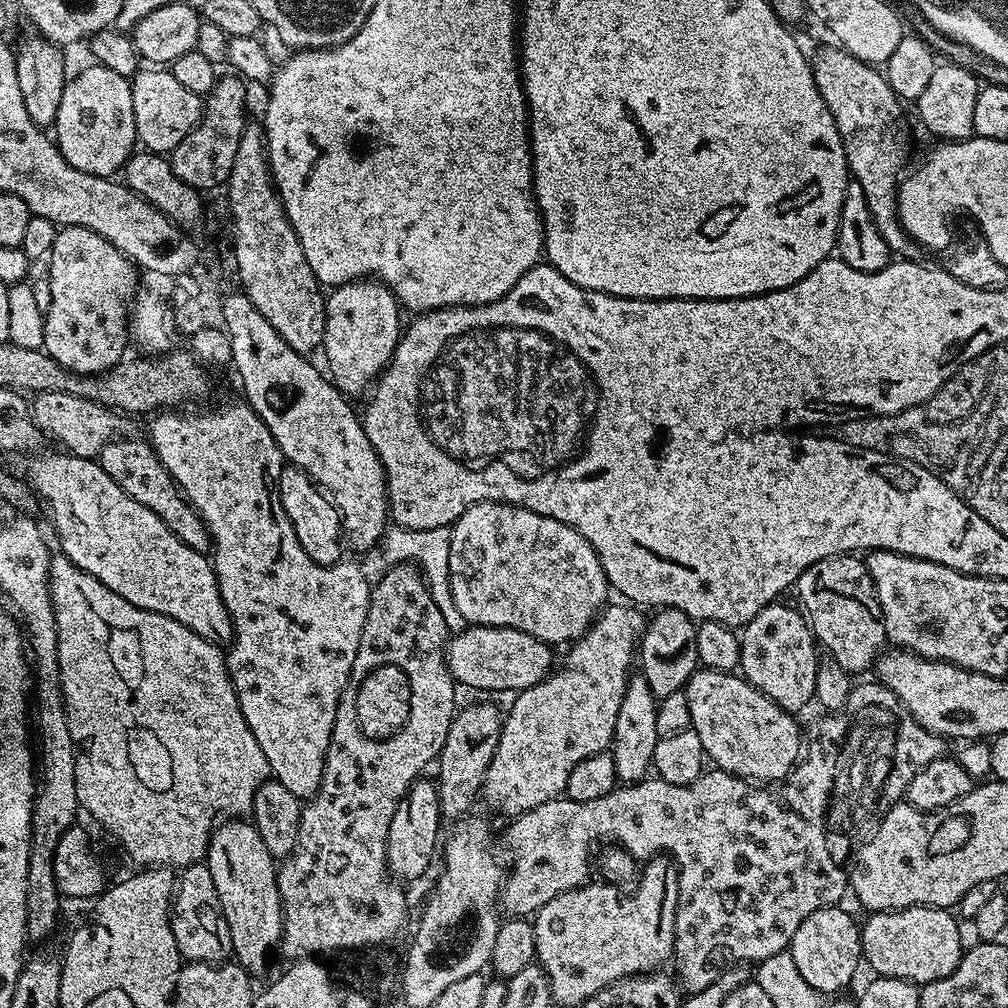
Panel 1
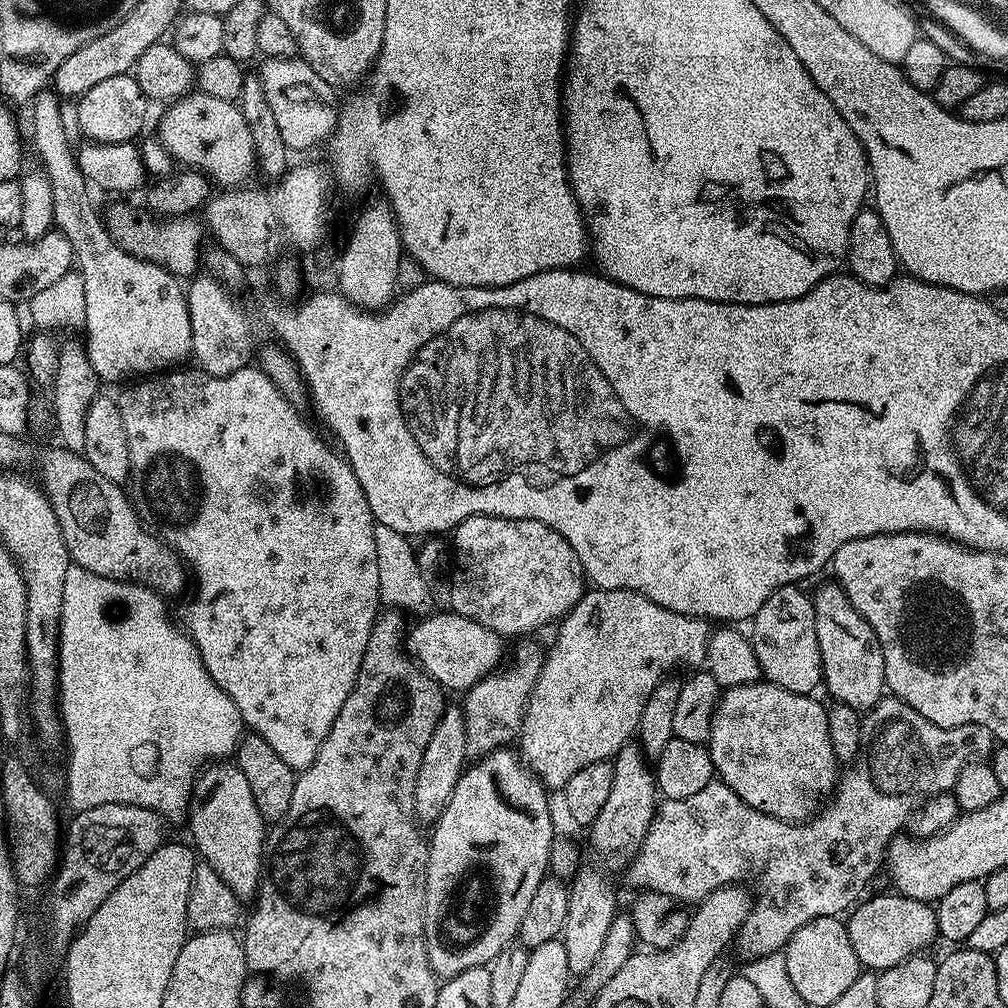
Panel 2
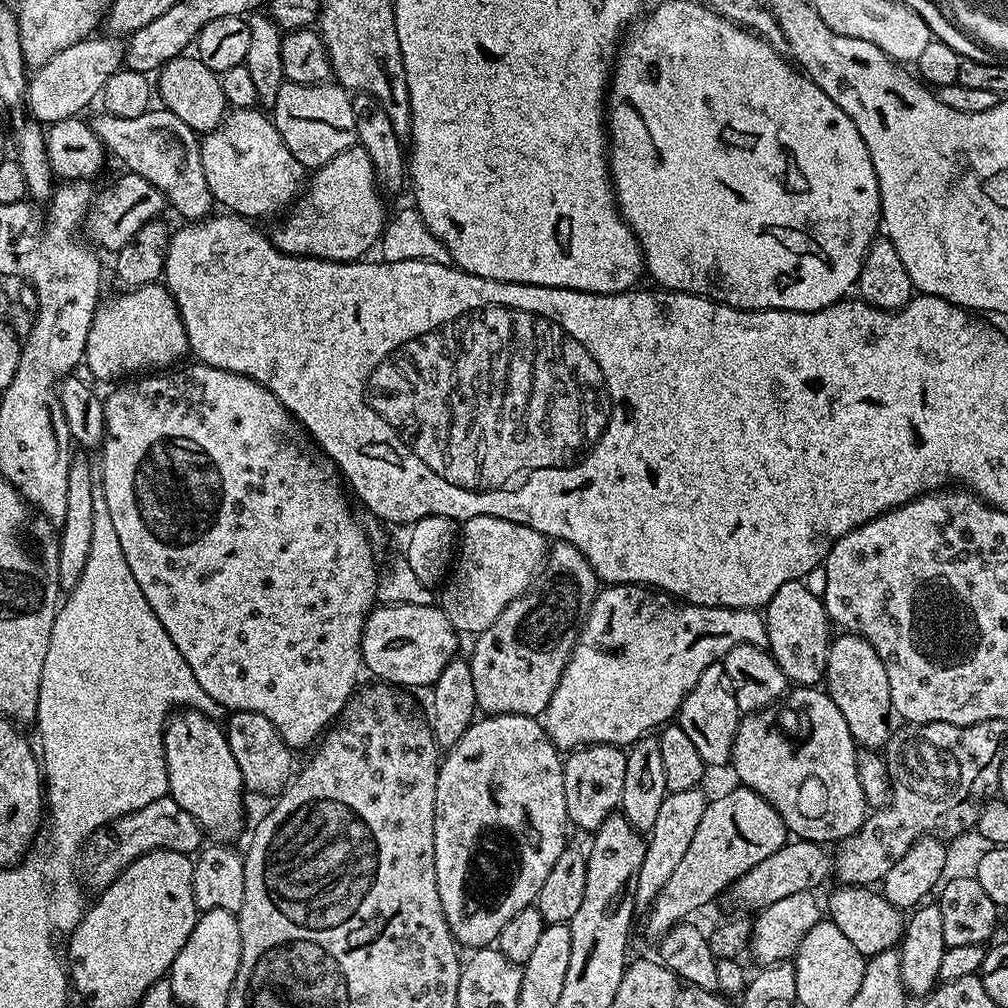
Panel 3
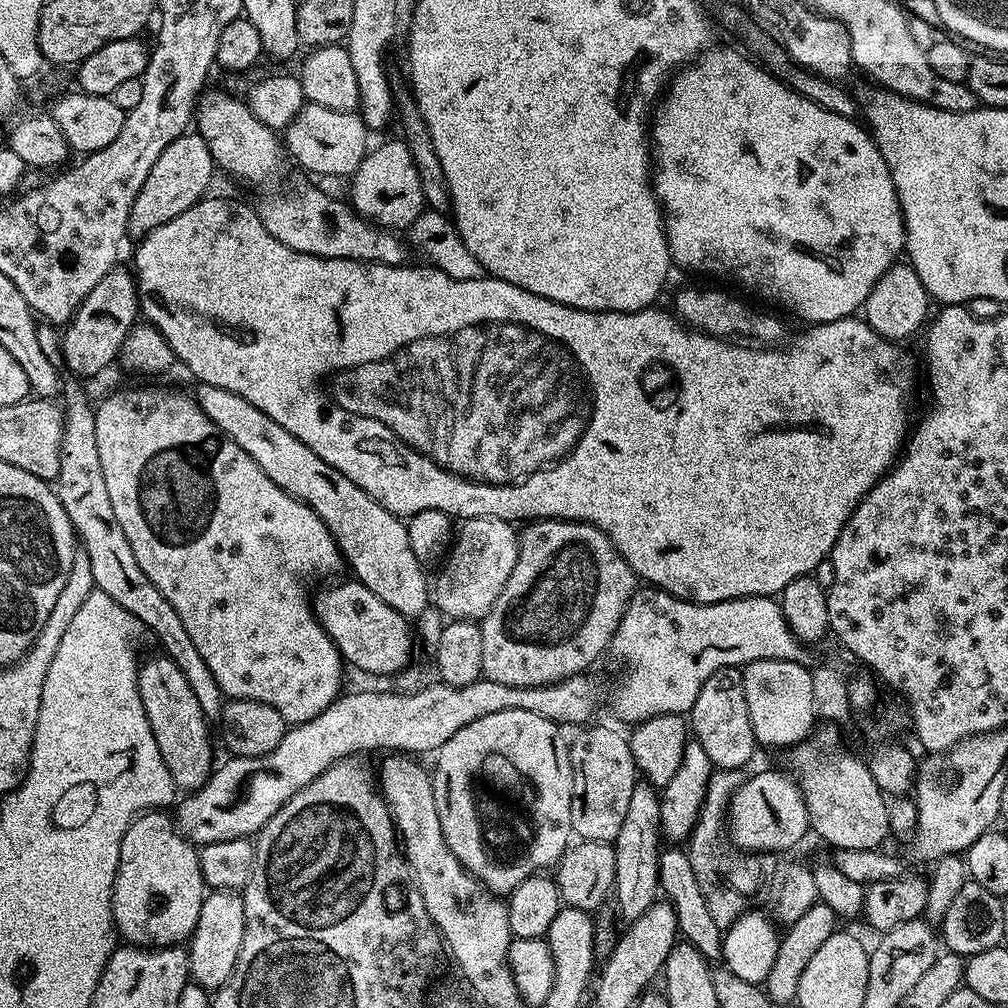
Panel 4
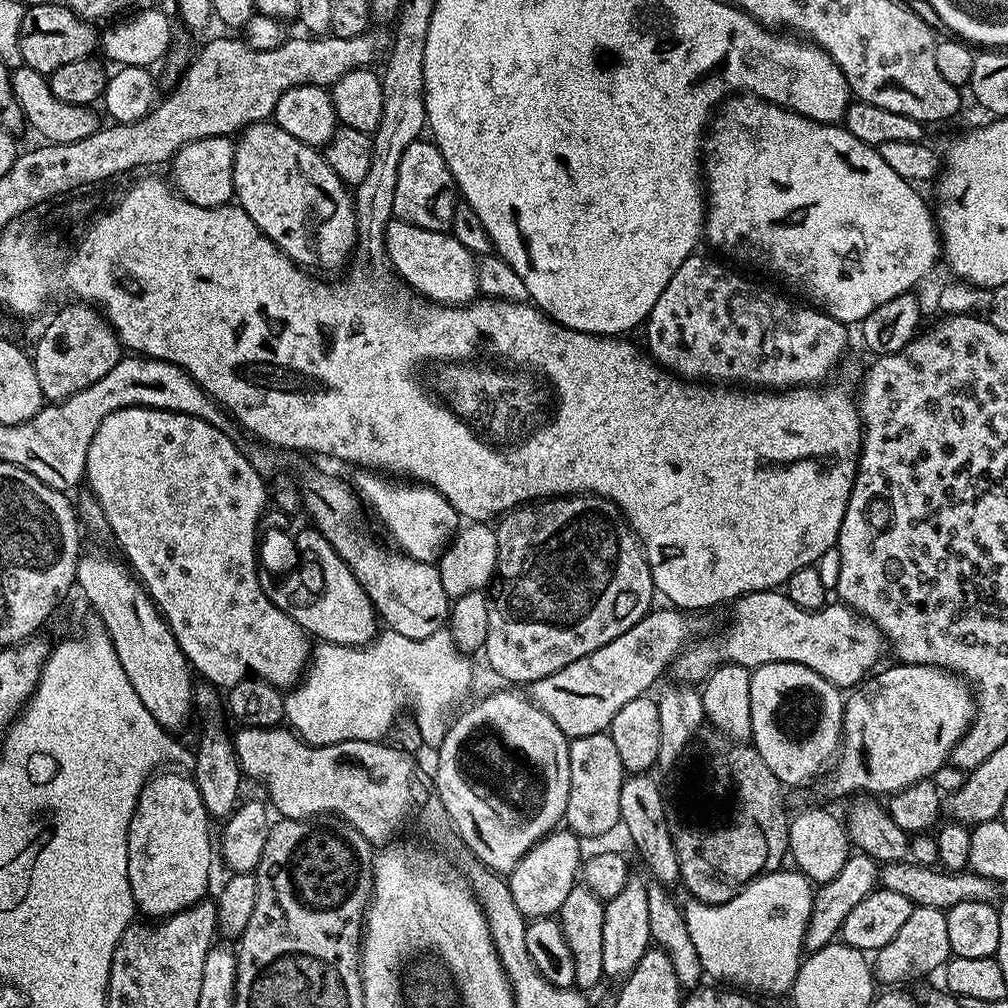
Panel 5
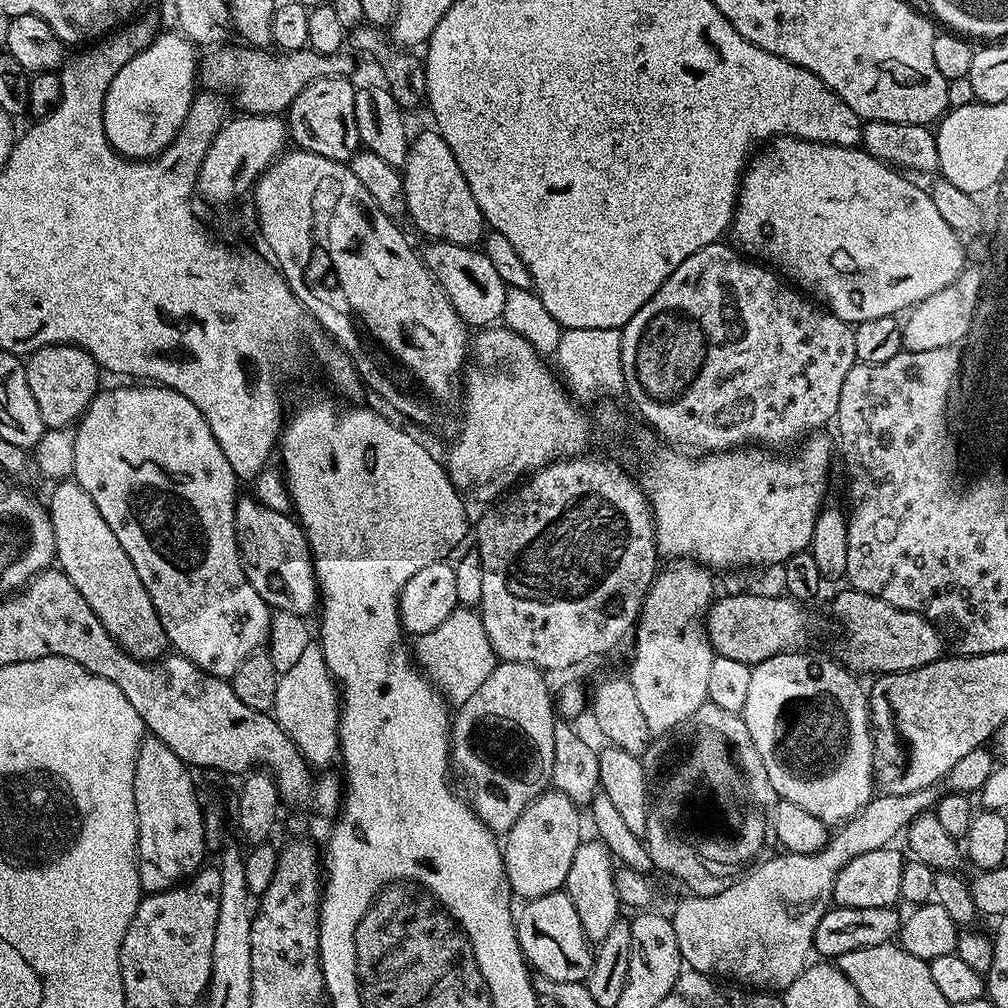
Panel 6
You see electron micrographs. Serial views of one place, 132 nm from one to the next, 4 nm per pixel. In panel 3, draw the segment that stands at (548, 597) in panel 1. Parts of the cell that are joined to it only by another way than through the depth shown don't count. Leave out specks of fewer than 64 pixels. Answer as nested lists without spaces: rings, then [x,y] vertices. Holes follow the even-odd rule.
[[[475,516],[463,521],[462,531],[458,536],[458,555],[454,567],[443,585],[444,593],[439,593],[438,604],[443,608],[446,618],[456,627],[457,633],[485,632],[493,622],[521,594],[532,587],[534,577],[539,573],[546,555],[546,537],[530,526],[522,526],[518,522],[510,522],[493,516]]]

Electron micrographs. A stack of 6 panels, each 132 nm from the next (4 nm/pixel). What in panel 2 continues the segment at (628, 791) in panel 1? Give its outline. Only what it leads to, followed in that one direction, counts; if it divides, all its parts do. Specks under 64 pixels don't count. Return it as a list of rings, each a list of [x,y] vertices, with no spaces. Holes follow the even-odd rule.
[[[891,694],[881,698],[869,716],[872,717],[869,720],[867,717],[866,724],[872,727],[872,733],[869,736],[867,733],[862,755],[845,771],[849,771],[845,776],[843,773],[839,777],[834,795],[817,815],[803,822],[779,820],[748,807],[727,784],[713,782],[702,786],[698,794],[690,794],[690,798],[664,800],[657,807],[646,838],[626,869],[626,876],[636,884],[645,880],[654,891],[691,906],[699,905],[719,888],[740,886],[748,882],[744,880],[760,880],[760,893],[755,893],[750,914],[734,941],[734,948],[745,958],[779,953],[790,937],[811,920],[847,913],[865,895],[864,887],[875,878],[876,871],[879,868],[881,871],[888,845],[901,835],[900,827],[913,819],[924,801],[951,793],[958,774],[973,763],[975,756],[972,755],[987,753],[994,744],[988,729],[981,725],[970,724],[967,728],[934,726],[934,722],[922,718],[918,710],[906,706],[906,702]]]

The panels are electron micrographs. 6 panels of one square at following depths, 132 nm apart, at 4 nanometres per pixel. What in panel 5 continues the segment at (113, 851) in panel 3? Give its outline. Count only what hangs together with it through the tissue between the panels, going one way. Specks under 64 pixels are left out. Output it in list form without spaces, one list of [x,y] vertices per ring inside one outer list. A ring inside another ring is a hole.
[[[675,606],[663,607],[648,611],[637,624],[630,626],[630,630],[626,630],[626,634],[618,634],[618,638],[614,638],[614,642],[606,642],[606,646],[598,646],[598,650],[594,650],[594,654],[586,654],[586,658],[578,658],[578,662],[570,662],[570,666],[566,666],[546,678],[538,678],[533,684],[527,685],[528,699],[538,705],[542,714],[546,714],[550,718],[550,722],[554,722],[554,726],[558,726],[558,730],[562,730],[562,734],[566,737],[575,738],[586,734],[608,732],[614,722],[614,714],[618,714],[618,710],[622,710],[622,706],[626,706],[626,702],[634,702],[634,698],[651,693],[653,691],[652,683],[667,668],[669,671],[670,665],[676,657],[689,647],[690,641],[693,639],[693,637],[691,638],[692,628],[696,632],[700,632],[704,628],[704,620],[700,617],[703,615],[693,615],[696,617],[691,620],[688,617],[691,615],[687,611]]]

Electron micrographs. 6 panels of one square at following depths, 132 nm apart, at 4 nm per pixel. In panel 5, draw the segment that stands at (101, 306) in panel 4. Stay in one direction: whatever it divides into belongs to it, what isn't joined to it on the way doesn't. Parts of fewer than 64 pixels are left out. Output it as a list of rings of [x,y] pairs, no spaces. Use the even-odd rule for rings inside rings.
[[[72,302],[69,305],[45,326],[36,344],[36,352],[31,353],[34,374],[38,374],[38,386],[42,386],[42,394],[48,402],[65,400],[78,394],[78,390],[86,390],[86,386],[94,386],[98,378],[110,374],[110,370],[114,370],[114,366],[122,359],[122,345],[102,319],[101,313],[83,302]]]

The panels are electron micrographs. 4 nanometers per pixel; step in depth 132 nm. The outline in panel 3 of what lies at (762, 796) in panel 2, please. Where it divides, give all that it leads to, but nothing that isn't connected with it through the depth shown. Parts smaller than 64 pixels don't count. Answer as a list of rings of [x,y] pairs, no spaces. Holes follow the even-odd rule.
[[[796,686],[791,689],[787,700],[789,710],[797,712],[804,723],[800,736],[792,740],[791,734],[787,732],[787,722],[776,720],[772,710],[745,715],[734,738],[730,768],[736,771],[736,776],[740,779],[737,781],[743,787],[762,794],[774,806],[774,810],[778,810],[789,833],[795,839],[828,846],[831,845],[831,840],[839,842],[854,834],[864,825],[864,819],[870,815],[866,794],[862,792],[862,782],[858,780],[858,745],[850,734],[850,726],[846,726],[846,718],[842,718],[842,710],[834,706],[827,691],[816,686]]]

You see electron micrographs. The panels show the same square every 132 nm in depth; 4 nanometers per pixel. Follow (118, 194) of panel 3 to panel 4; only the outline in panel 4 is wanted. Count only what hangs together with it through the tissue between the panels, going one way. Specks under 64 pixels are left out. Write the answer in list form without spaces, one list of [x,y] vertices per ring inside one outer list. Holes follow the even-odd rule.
[[[185,134],[170,142],[170,146],[162,150],[162,158],[154,162],[154,170],[150,170],[150,178],[146,178],[138,198],[134,198],[128,219],[128,236],[143,238],[158,226],[178,218],[178,214],[186,214],[186,210],[209,195],[212,172],[214,173],[214,161],[207,142],[200,135]]]

